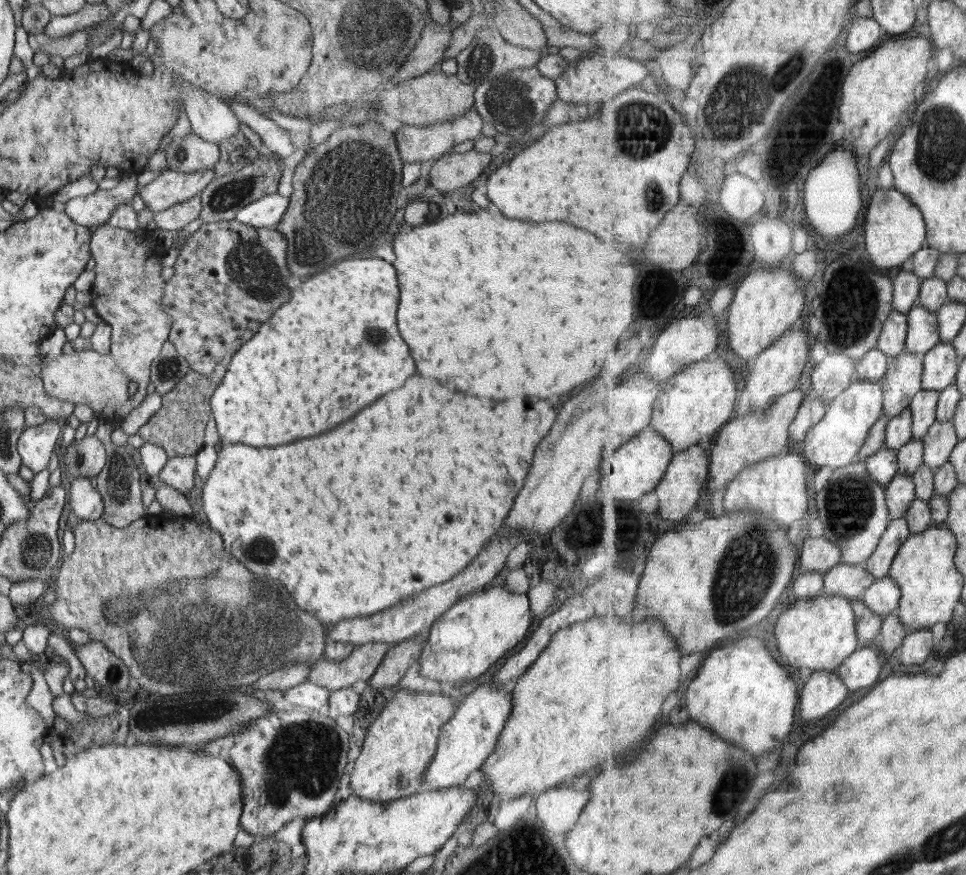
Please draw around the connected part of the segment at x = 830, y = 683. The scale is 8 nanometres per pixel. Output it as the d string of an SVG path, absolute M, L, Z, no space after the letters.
M815 671L801 691L800 714L808 720L820 720L838 710L850 692L839 671Z

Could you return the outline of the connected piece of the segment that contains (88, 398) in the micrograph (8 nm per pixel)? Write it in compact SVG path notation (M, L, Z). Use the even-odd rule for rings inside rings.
M104 224L96 227L91 234L91 254L95 260L95 280L92 288L92 305L96 308L102 321L111 326L111 349L108 354L100 354L96 350L88 349L82 352L71 351L61 354L58 358L46 360L44 367L40 368L41 380L45 393L58 400L73 402L75 405L85 404L94 410L97 417L122 420L128 413L136 408L147 395L146 387L151 382L152 361L161 353L164 343L169 340L172 321L163 309L162 299L165 284L160 272L160 258L166 249L155 245L153 234L148 232L147 243L138 238L129 230Z

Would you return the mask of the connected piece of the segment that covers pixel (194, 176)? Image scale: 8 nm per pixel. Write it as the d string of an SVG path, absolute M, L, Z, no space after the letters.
M167 169L139 192L146 207L153 213L198 196L216 176L215 170L182 173Z

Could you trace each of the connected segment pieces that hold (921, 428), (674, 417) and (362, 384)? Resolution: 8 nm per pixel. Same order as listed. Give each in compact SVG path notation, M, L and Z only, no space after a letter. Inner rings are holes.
M924 389L914 399L915 438L923 440L930 434L932 426L939 421L939 404L942 393L940 390Z
M713 357L689 366L687 370L679 372L664 384L652 425L673 443L677 452L708 442L711 436L721 432L723 427L737 417L740 394L738 394L738 382L733 370L734 367L730 368L725 360L717 360Z
M378 257L344 260L344 262L338 262L338 264L330 266L322 274L316 274L310 280L306 280L300 288L296 288L296 298L292 296L282 308L278 308L272 314L272 318L258 330L258 334L254 334L254 338L250 338L250 342L245 342L235 352L231 364L227 367L223 381L216 387L210 397L209 406L214 414L221 442L224 445L248 444L248 446L262 448L262 446L280 446L280 444L286 444L286 442L292 442L292 440L298 440L298 438L316 436L320 432L332 430L338 424L346 422L356 412L360 412L362 408L366 408L368 404L378 400L382 394L400 388L416 372L416 368L414 368L414 360L408 352L408 346L404 344L404 340L400 338L398 328L396 328L396 306L398 306L396 269L393 264Z

